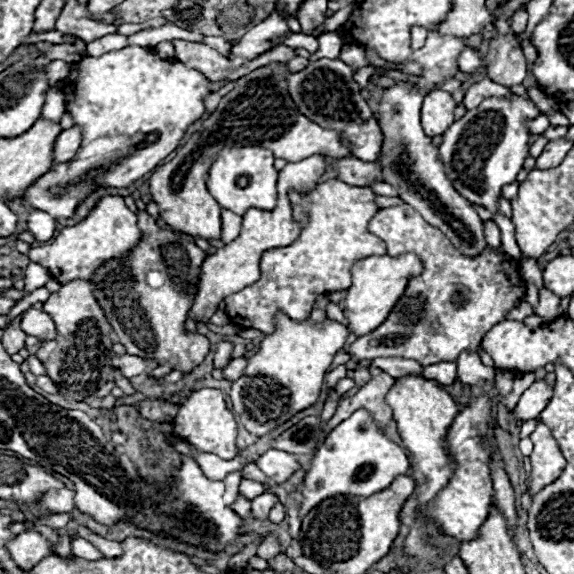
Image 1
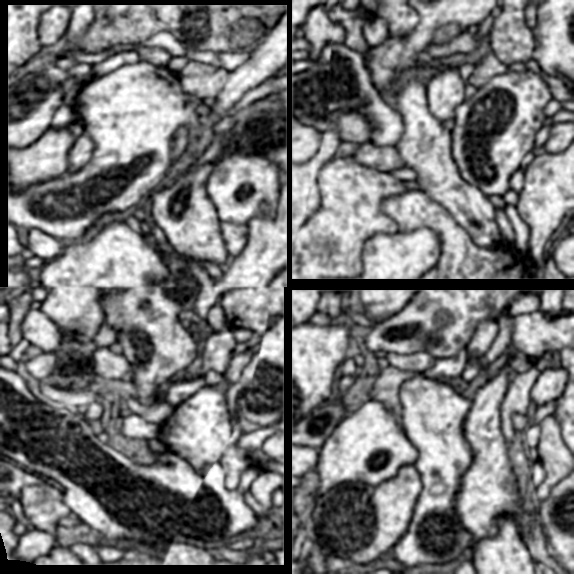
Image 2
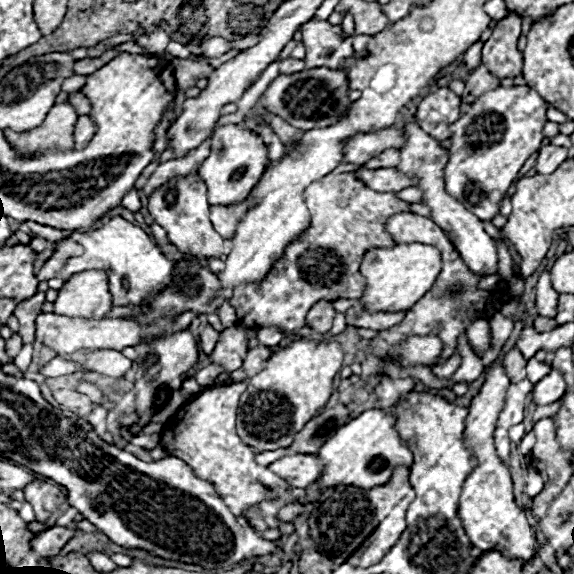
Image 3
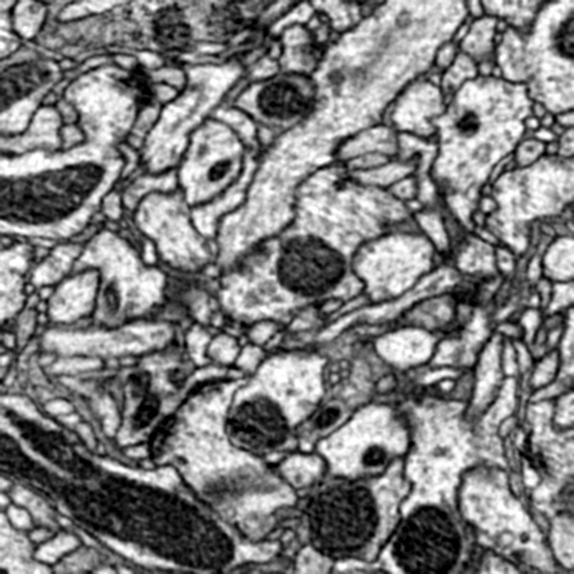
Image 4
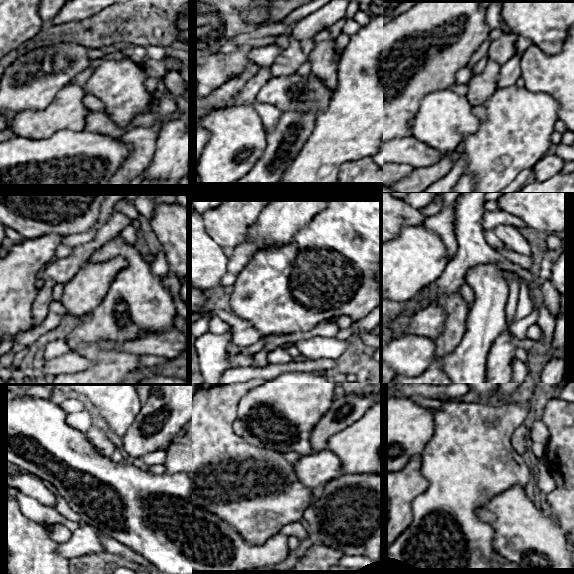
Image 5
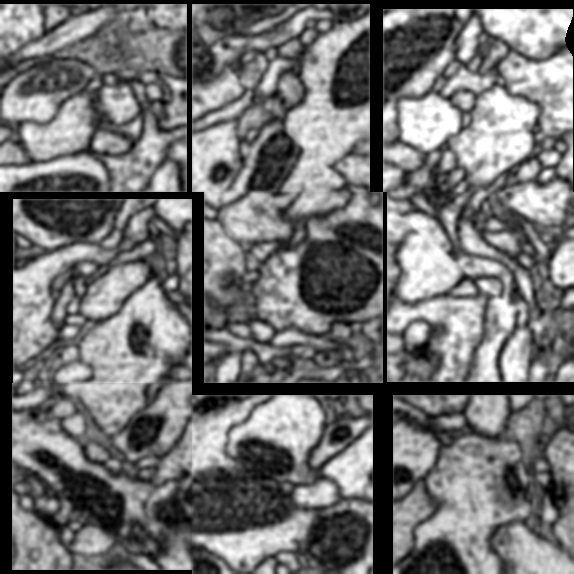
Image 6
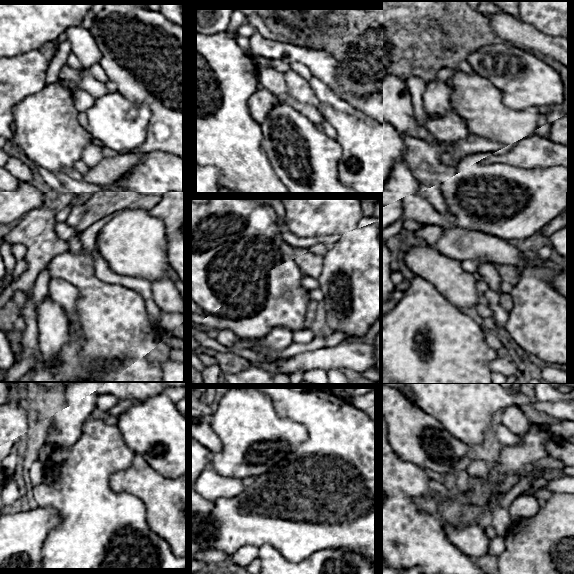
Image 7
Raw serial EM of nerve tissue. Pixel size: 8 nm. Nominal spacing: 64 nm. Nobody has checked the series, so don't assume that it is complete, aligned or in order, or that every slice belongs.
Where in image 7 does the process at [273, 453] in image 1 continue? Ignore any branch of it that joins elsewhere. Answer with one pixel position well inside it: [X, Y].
[209, 486]

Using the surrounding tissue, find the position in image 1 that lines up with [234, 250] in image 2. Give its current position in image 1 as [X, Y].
[230, 235]

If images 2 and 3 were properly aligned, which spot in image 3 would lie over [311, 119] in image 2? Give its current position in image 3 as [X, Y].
[309, 118]

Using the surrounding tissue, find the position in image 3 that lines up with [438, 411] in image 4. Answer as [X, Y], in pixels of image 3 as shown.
[448, 418]

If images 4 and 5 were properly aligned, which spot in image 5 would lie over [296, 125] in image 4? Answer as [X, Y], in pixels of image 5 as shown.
[321, 117]

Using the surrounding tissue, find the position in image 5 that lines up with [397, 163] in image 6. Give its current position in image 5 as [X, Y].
[419, 163]

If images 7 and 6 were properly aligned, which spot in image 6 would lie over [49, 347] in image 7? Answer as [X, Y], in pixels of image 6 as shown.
[523, 364]

